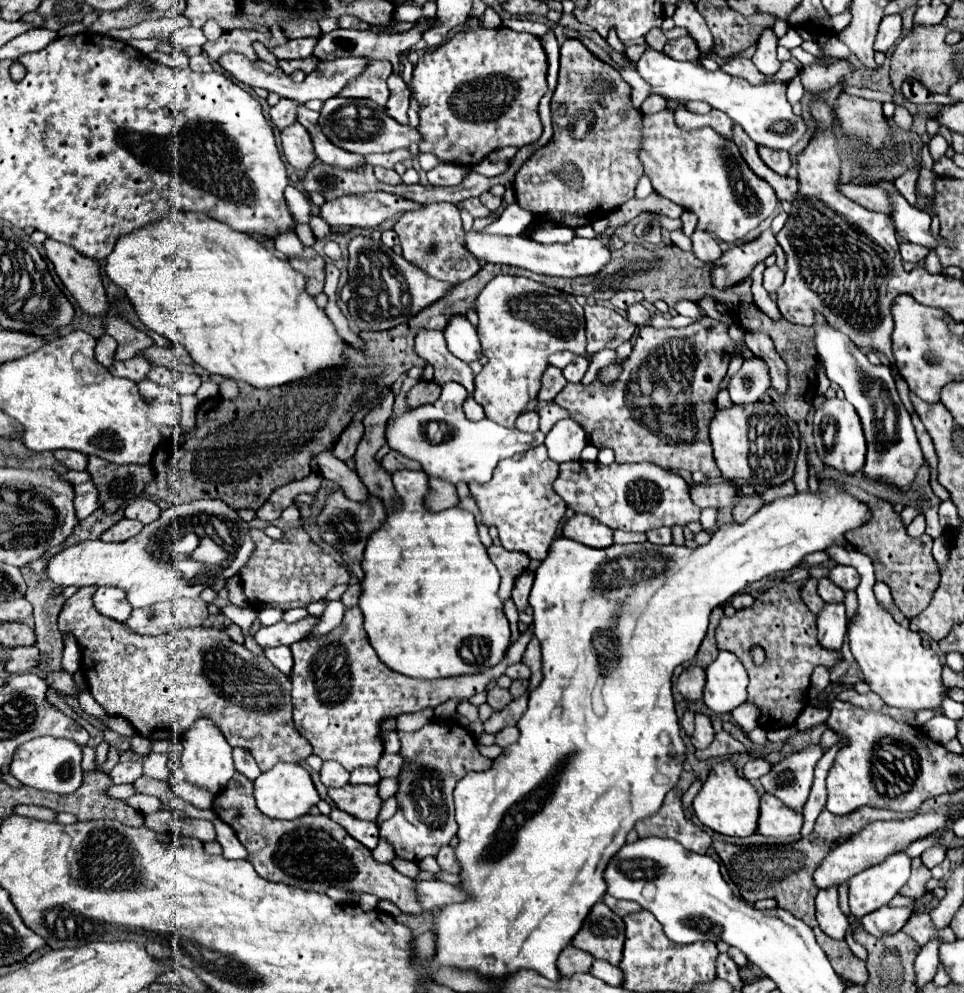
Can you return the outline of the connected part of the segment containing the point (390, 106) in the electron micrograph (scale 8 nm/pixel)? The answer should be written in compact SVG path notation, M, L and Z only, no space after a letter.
M392 74L388 78L388 90L390 90L390 98L384 104L384 110L388 112L388 116L392 116L396 122L400 124L408 124L408 88L402 80L402 76Z

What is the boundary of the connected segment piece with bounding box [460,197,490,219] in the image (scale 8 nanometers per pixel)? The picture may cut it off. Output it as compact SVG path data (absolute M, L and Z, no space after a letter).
M478 197L469 198L460 203L460 206L467 210L475 218L486 217L490 211L479 201Z

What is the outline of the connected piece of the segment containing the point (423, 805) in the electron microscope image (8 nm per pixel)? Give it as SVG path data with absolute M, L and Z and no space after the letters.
M432 720L418 732L398 732L398 736L402 742L400 754L406 758L406 766L398 776L398 812L380 824L380 838L394 848L396 858L420 862L426 856L436 856L438 850L448 846L456 836L458 824L452 808L452 792L456 782L468 772L488 770L492 760L478 752L476 740L454 720Z

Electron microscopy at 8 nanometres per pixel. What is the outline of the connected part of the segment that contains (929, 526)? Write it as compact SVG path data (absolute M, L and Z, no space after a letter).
M932 507L925 514L926 519L926 531L925 533L930 535L933 539L940 538L944 532L944 528L940 525L938 517L938 507Z

